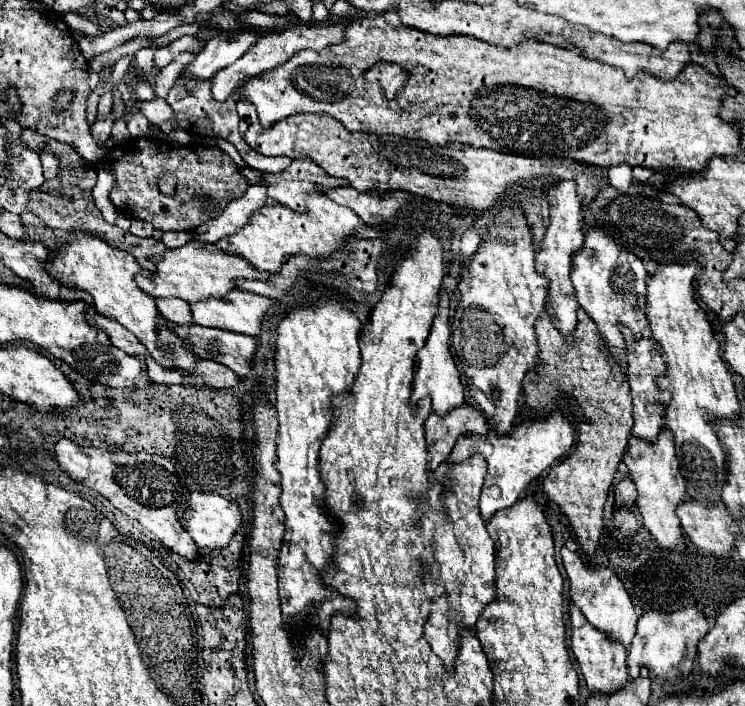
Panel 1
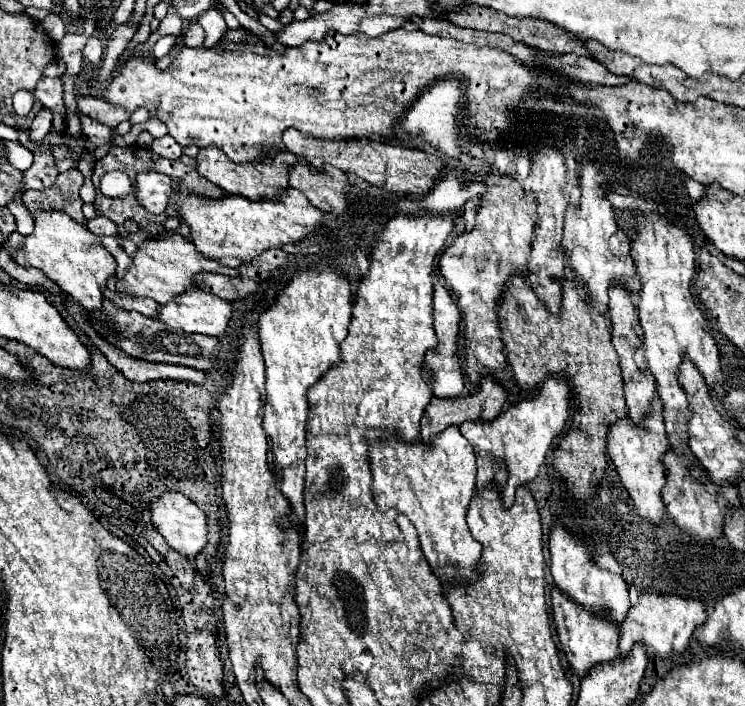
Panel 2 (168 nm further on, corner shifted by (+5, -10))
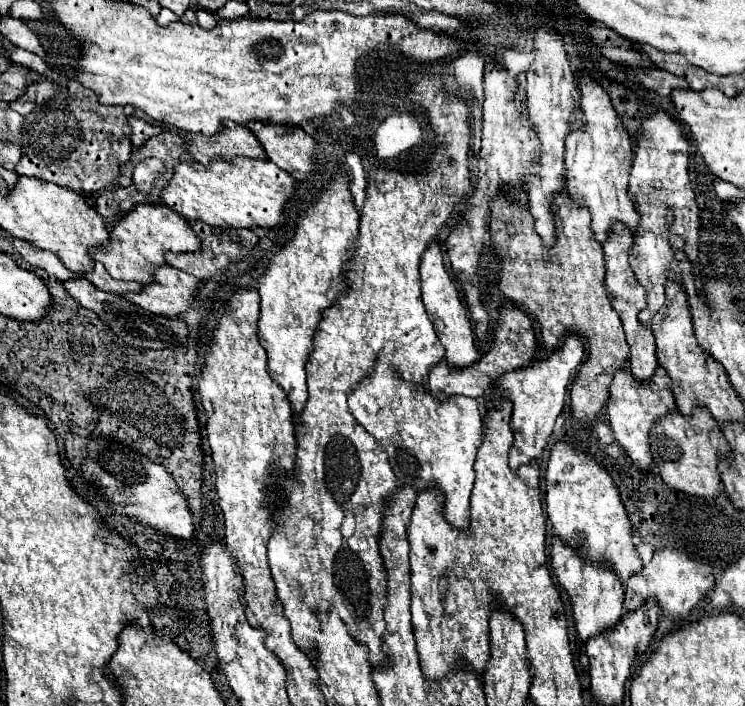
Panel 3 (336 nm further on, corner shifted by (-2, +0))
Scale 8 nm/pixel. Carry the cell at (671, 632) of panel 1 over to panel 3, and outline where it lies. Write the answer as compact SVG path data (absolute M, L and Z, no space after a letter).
M662 548L656 550L652 560L640 568L640 572L632 574L626 582L626 598L624 598L624 608L626 610L636 610L642 606L642 602L650 596L656 596L660 602L660 608L668 612L670 616L676 618L686 618L690 610L706 596L708 590L714 588L714 574L712 568L700 560L692 558L690 554L684 554L682 550L672 550L672 548Z

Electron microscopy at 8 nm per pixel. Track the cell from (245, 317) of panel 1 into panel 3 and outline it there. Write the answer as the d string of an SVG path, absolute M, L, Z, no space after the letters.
M168 264L156 266L154 284L142 284L138 294L122 294L128 302L152 312L178 316L192 306L200 280Z

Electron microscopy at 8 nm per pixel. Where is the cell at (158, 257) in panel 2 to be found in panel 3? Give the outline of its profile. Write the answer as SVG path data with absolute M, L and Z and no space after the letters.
M136 204L132 212L118 218L110 228L108 246L92 248L90 254L94 260L102 262L108 274L114 280L134 280L134 282L154 282L152 280L152 266L166 264L164 252L188 252L198 250L200 240L190 230L188 222L170 210L164 204Z

